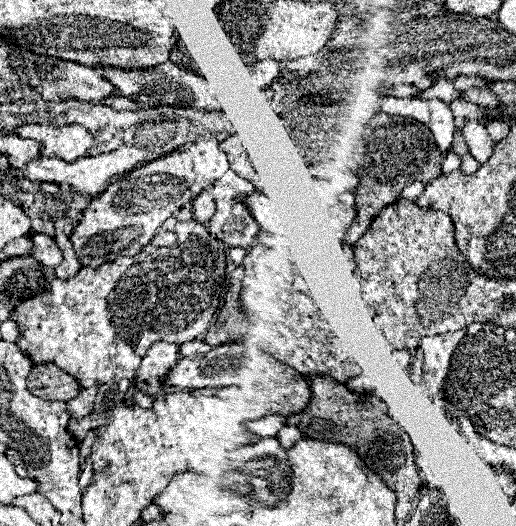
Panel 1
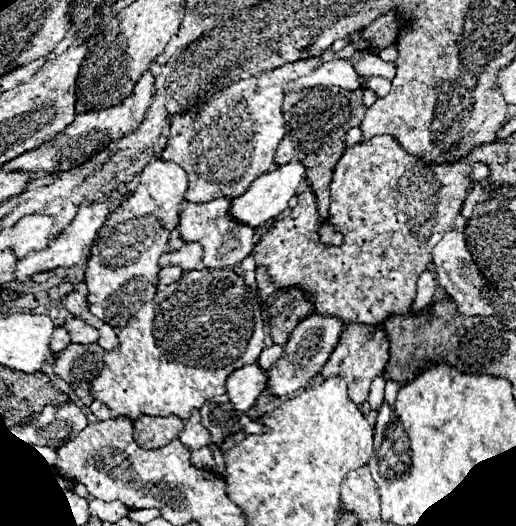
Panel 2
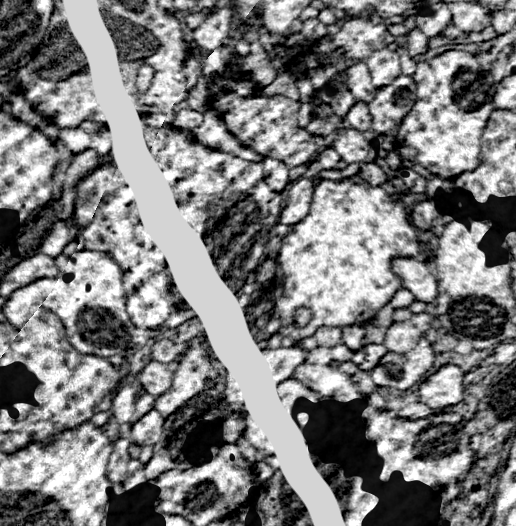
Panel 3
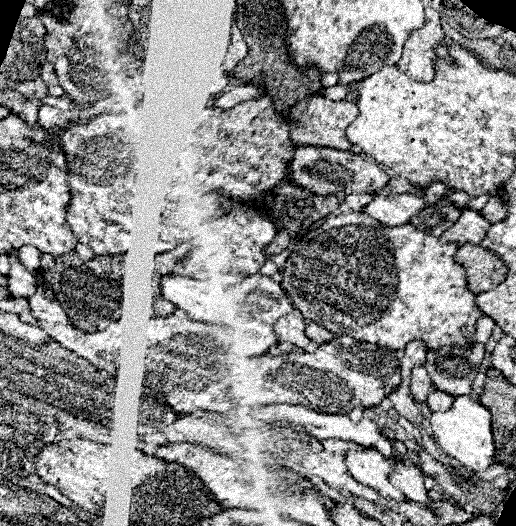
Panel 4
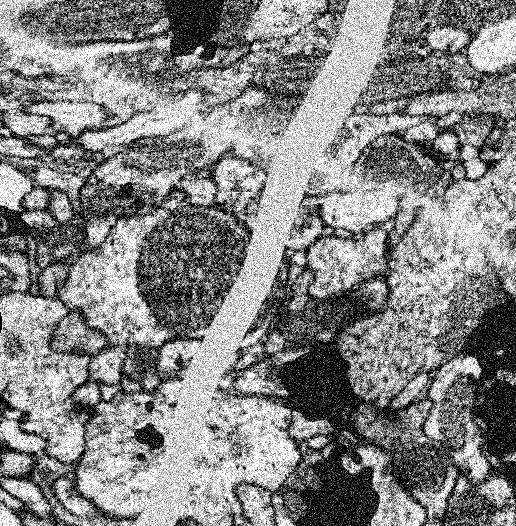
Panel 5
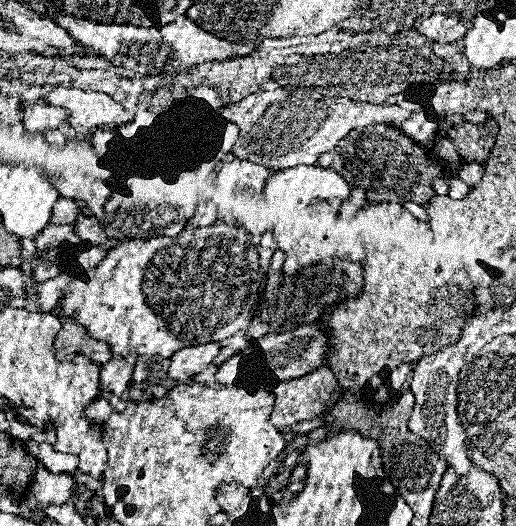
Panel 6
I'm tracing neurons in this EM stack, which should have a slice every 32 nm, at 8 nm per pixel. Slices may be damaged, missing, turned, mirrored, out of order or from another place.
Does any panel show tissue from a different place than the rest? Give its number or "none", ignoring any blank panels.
3

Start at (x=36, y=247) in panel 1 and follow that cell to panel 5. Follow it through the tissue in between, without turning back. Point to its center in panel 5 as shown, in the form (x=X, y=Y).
(x=60, y=208)

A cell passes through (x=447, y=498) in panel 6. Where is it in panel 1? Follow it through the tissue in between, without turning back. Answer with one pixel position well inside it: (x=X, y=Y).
(x=439, y=520)

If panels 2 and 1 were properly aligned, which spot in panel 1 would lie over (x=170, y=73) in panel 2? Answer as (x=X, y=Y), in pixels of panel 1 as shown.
(x=291, y=81)

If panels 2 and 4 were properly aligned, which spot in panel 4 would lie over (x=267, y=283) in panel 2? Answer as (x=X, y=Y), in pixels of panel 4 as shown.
(x=281, y=241)

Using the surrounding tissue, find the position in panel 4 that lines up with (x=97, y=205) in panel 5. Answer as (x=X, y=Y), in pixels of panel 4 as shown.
(x=386, y=365)

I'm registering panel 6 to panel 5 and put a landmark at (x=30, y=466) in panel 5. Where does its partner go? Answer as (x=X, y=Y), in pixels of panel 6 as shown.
(x=66, y=488)

